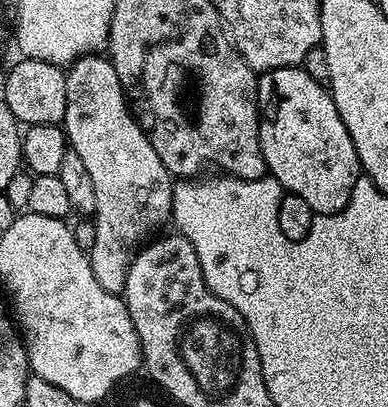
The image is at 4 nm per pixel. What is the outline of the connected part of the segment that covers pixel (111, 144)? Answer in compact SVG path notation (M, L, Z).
M108 56L77 58L68 66L65 82L65 136L69 148L83 159L95 186L97 226L93 229L93 246L87 249L91 271L95 271L95 279L99 279L103 291L121 295L125 292L127 271L134 255L158 232L156 229L164 221L166 224L170 220L175 181L137 124Z

